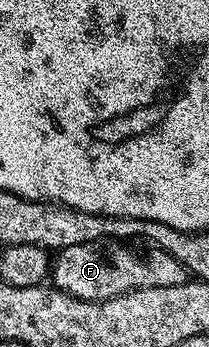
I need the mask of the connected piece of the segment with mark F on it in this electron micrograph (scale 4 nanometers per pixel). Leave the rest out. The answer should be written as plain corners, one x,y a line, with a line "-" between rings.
109,240
104,244
88,242
87,244
71,244
71,248
63,248
56,251
51,262
51,282
64,294
75,296
79,300
91,300
92,302
102,302
108,298
114,298
120,294
126,294
132,290
142,290
143,288
171,288
183,284
187,280
187,271
175,256
163,252
163,248
146,244
137,240
132,243
133,250
125,247
126,243
121,240

